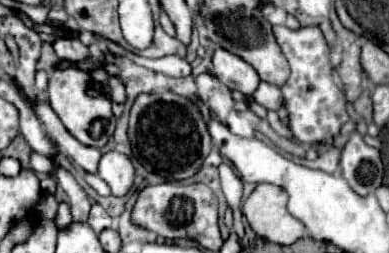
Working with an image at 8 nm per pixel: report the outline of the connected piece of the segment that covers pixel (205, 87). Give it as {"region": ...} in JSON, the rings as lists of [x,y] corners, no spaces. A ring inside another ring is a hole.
{"region":[[[199,74],[195,78],[195,84],[201,102],[205,102],[217,118],[225,120],[233,110],[233,98],[229,88],[225,84],[219,84],[219,80],[215,80],[215,76],[209,74]]]}

